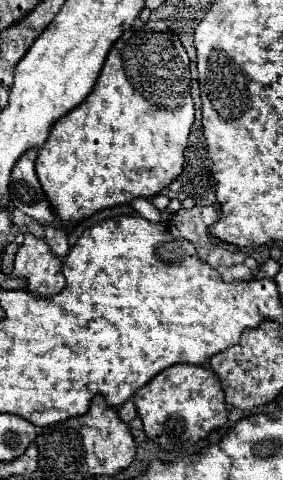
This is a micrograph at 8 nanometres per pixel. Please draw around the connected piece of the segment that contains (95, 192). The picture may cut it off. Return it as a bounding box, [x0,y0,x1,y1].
[36,28,194,230]

